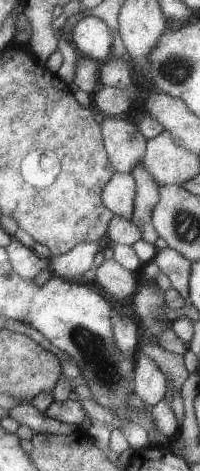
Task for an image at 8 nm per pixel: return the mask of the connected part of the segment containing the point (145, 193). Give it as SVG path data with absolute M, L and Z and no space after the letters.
M138 162L129 174L135 181L135 194L133 197L133 212L131 222L140 230L142 241L153 244L157 233L151 222L151 213L154 204L158 201L158 186L152 174Z

